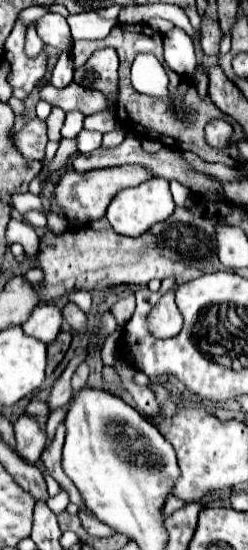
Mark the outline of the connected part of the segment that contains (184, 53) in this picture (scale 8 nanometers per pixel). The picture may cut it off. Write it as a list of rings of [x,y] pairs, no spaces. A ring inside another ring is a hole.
[[[173,28],[171,32],[165,34],[163,44],[165,44],[165,62],[167,62],[167,66],[171,70],[179,72],[181,76],[190,76],[191,72],[195,70],[195,66],[197,66],[191,38],[181,28]]]

